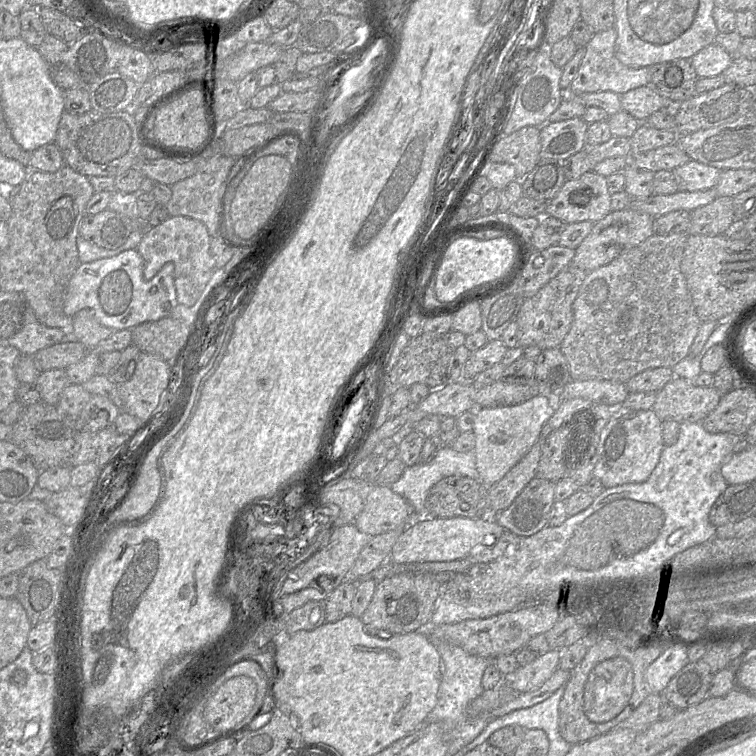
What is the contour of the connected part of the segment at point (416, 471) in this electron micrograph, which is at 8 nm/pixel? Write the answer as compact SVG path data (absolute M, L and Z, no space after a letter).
M444 446L429 462L418 462L415 465L406 467L401 477L391 484L390 488L412 506L415 517L427 516L425 500L428 491L441 479L449 476L465 476L476 482L481 482L481 477L476 469L476 455L474 450L457 452L450 446Z

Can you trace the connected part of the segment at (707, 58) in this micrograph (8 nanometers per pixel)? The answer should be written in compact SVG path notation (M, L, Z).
M712 43L696 53L691 59L692 66L699 78L722 75L730 66L734 56L724 48Z

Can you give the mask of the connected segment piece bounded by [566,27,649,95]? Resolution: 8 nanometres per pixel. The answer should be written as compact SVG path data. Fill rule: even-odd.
M614 27L593 34L590 41L585 45L585 54L579 65L577 76L566 94L613 92L622 95L630 90L649 85L647 68L631 68L616 58L615 40L616 29Z

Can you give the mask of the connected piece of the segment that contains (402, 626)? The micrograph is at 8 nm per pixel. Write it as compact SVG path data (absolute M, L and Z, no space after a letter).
M396 574L379 581L369 606L360 617L366 631L377 634L380 638L389 638L430 627L442 590L440 576L442 575Z

